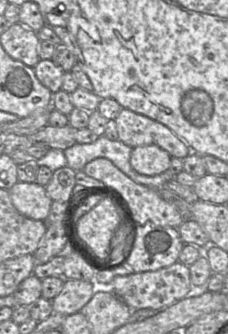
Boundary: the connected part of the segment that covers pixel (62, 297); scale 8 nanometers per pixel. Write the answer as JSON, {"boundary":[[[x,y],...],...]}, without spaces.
{"boundary":[[[65,280],[62,291],[51,300],[53,313],[69,316],[79,312],[93,297],[96,285],[85,280]]]}

